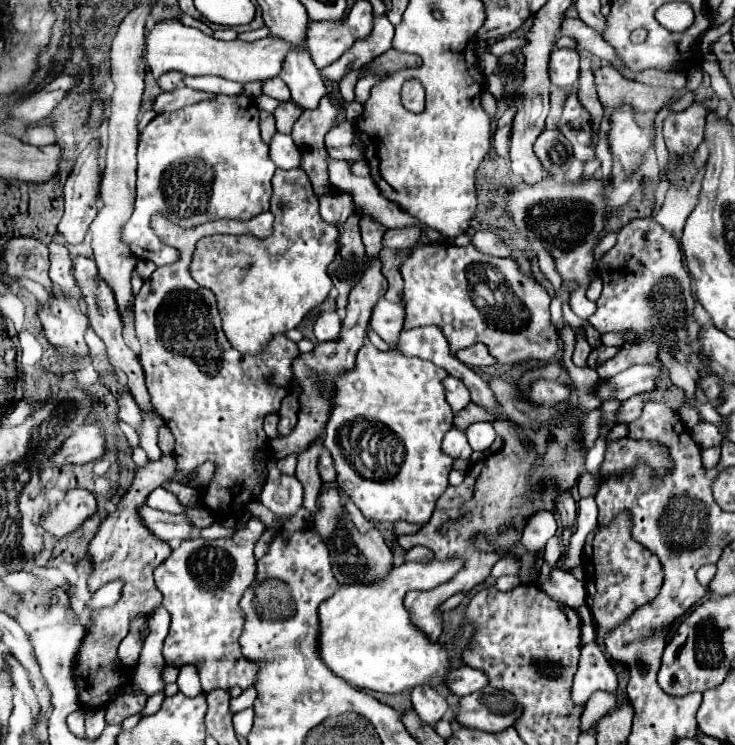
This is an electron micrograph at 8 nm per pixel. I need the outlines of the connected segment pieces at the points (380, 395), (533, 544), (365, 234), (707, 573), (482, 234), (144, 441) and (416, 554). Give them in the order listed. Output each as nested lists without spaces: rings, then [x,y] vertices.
[[[365,343],[357,355],[355,369],[335,379],[333,411],[325,429],[323,445],[333,457],[337,485],[359,507],[365,519],[375,523],[409,521],[417,525],[425,525],[431,519],[437,499],[449,485],[447,475],[453,469],[453,459],[441,453],[443,435],[453,427],[453,413],[445,401],[443,389],[443,379],[447,375],[445,369],[439,369],[431,361],[403,357],[395,349],[383,353],[371,343]]]
[[[539,513],[533,519],[529,519],[521,543],[523,547],[537,559],[541,549],[545,547],[545,543],[555,535],[557,531],[557,523],[555,523],[555,515],[553,513]]]
[[[363,215],[361,221],[359,221],[359,227],[361,227],[361,237],[363,237],[363,245],[367,249],[367,255],[373,259],[377,257],[377,253],[383,249],[381,245],[381,237],[383,233],[387,231],[383,225],[379,225],[377,221],[373,221],[371,217]]]
[[[705,565],[697,571],[697,579],[699,583],[709,591],[709,585],[711,585],[711,579],[715,577],[715,565]]]
[[[475,231],[473,245],[487,255],[495,255],[495,257],[509,257],[511,255],[511,249],[491,231]]]
[[[141,413],[141,415],[143,415],[143,425],[137,431],[139,433],[139,439],[141,439],[141,447],[145,449],[145,453],[149,455],[149,459],[157,459],[159,455],[163,455],[157,449],[157,425],[163,423],[163,419],[157,413],[153,413],[153,415]]]
[[[413,547],[405,553],[405,561],[431,561],[433,553],[427,547]]]

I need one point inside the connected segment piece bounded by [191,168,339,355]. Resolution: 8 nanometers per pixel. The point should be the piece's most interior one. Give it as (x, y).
(264, 287)

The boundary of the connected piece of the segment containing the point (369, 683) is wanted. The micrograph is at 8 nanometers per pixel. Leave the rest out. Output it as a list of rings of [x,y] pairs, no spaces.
[[[433,559],[431,563],[403,563],[393,567],[387,577],[375,581],[375,585],[341,585],[335,595],[319,607],[319,651],[327,667],[349,685],[357,685],[365,691],[397,695],[419,685],[443,691],[453,711],[451,723],[455,725],[459,699],[451,699],[447,689],[447,673],[451,667],[449,651],[441,641],[431,641],[411,623],[409,613],[403,607],[403,597],[411,589],[431,589],[435,585],[433,579],[437,579],[437,585],[449,581],[461,567],[461,559],[447,559],[443,563],[439,559]]]

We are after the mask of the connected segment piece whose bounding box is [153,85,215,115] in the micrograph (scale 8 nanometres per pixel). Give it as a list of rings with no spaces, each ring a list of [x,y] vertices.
[[[182,85],[171,92],[162,92],[154,102],[153,110],[156,115],[159,115],[199,101],[212,100],[214,97],[214,94],[199,92]]]

